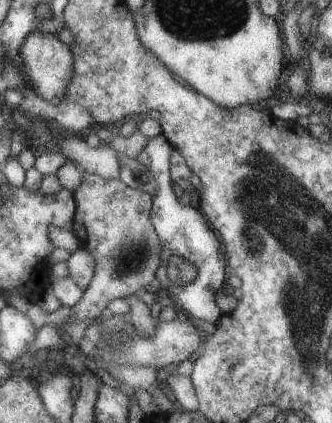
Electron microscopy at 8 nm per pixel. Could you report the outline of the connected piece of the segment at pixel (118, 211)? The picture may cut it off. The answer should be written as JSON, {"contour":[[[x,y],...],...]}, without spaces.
{"contour":[[[85,173],[73,195],[76,212],[72,230],[97,262],[89,287],[72,307],[74,319],[69,322],[80,322],[100,317],[113,299],[143,293],[160,266],[162,243],[150,220],[151,194],[133,189],[119,178],[108,180]]]}

